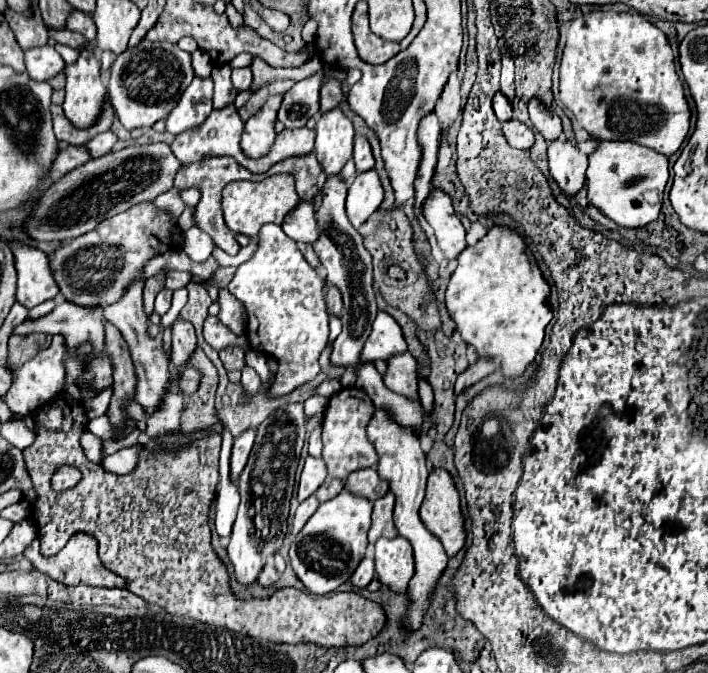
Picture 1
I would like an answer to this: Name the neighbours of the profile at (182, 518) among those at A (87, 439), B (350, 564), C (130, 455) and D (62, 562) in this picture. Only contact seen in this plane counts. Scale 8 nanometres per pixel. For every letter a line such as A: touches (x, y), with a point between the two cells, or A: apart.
A: touches (84, 452)
B: touches (317, 596)
C: touches (125, 473)
D: touches (97, 553)

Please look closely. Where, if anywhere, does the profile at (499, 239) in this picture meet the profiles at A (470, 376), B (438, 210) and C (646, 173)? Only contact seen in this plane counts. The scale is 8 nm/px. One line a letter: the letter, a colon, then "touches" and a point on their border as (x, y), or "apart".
A: touches (490, 360)
B: touches (461, 251)
C: apart

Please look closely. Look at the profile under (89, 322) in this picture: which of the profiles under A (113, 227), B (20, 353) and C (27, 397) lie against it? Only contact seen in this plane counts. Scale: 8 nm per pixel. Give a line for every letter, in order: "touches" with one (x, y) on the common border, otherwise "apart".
A: touches (81, 305)
B: touches (32, 333)
C: touches (65, 342)

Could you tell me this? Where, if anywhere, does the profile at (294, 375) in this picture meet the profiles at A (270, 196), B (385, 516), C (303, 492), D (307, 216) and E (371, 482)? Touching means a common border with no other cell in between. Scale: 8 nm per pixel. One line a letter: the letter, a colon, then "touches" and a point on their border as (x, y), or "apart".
A: touches (265, 223)
B: apart
C: apart
D: touches (287, 235)
E: apart

